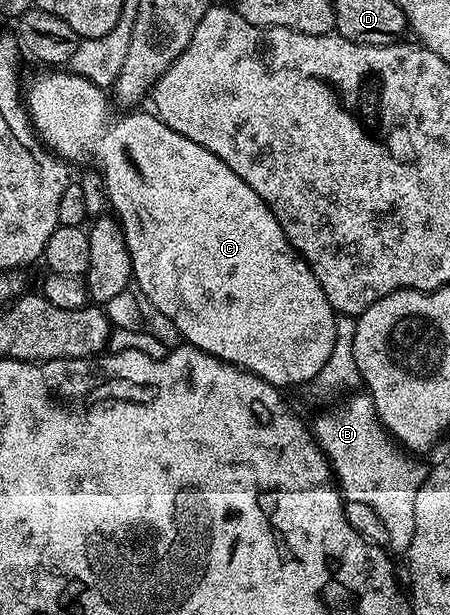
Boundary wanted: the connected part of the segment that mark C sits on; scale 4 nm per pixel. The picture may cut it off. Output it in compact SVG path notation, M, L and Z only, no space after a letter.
M40 71L32 82L26 85L26 108L28 120L31 121L36 136L40 138L45 149L56 154L65 162L77 161L81 167L95 166L103 176L107 204L111 212L120 223L120 230L126 239L126 247L130 253L132 264L132 281L138 287L139 295L145 296L158 310L174 323L179 336L195 349L201 349L209 353L211 357L217 357L219 361L225 361L231 365L237 365L239 369L247 369L249 373L266 379L266 383L277 387L284 385L307 386L326 367L326 359L330 359L330 351L334 351L334 339L336 338L337 312L326 299L326 291L318 283L314 271L307 261L296 252L296 248L288 241L287 235L282 231L280 220L272 214L270 207L259 195L253 191L246 182L238 179L222 159L218 159L206 147L198 147L186 135L171 129L168 124L155 112L136 113L138 111L120 111L112 113L113 102L109 94L103 88L90 79L82 79L71 71Z

